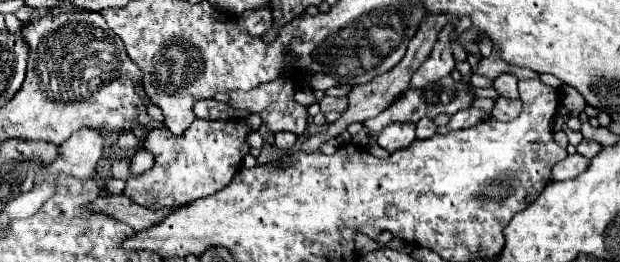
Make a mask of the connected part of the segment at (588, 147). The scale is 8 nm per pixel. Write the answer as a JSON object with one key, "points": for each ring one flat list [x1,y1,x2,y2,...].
{"points":[[582,139,582,143,580,143,576,149,578,149,580,155,592,159,592,157,602,149,602,145,600,145,598,141,594,141,594,139]]}

